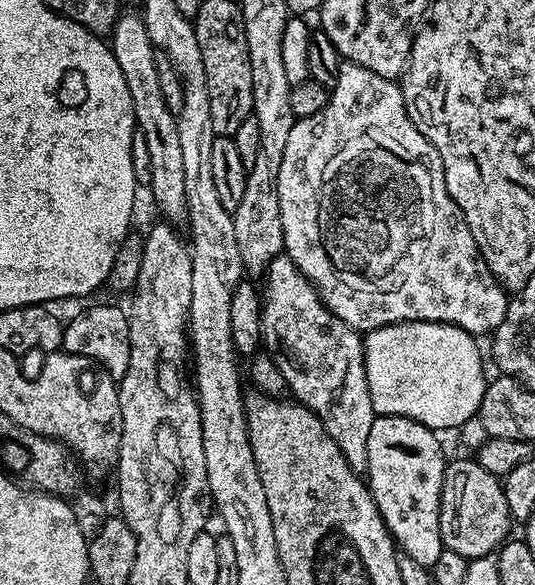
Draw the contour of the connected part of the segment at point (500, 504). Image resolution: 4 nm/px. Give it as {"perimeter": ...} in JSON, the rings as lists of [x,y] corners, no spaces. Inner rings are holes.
{"perimeter":[[[474,458],[451,459],[447,463],[440,498],[440,538],[447,553],[455,552],[469,562],[497,553],[502,547],[512,527],[508,498],[504,498],[502,485],[499,477],[489,473]]]}

